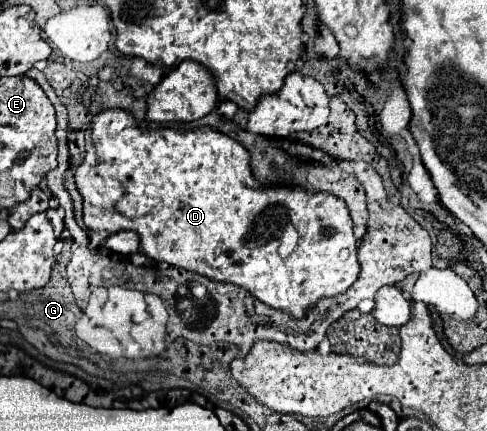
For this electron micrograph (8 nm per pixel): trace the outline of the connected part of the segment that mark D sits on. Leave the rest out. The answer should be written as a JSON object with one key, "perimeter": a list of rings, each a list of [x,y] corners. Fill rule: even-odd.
{"perimeter":[[[110,109],[110,111],[98,113],[92,119],[92,123],[88,125],[88,129],[84,131],[84,135],[86,135],[86,159],[76,169],[76,187],[84,199],[84,223],[90,231],[110,231],[110,233],[116,233],[120,229],[136,231],[140,235],[140,251],[146,253],[148,257],[170,263],[174,267],[182,267],[182,269],[206,275],[208,279],[214,279],[214,281],[240,285],[246,291],[250,291],[250,295],[254,295],[256,299],[266,303],[268,307],[286,311],[288,315],[294,315],[294,317],[302,317],[302,313],[308,311],[312,305],[316,305],[316,301],[322,297],[344,293],[358,279],[358,271],[360,271],[360,265],[356,259],[358,241],[352,233],[352,219],[350,219],[346,203],[342,203],[340,197],[334,197],[330,193],[306,193],[304,189],[298,189],[298,187],[296,189],[260,187],[260,183],[254,179],[254,175],[250,171],[250,153],[236,139],[232,139],[212,127],[202,127],[196,131],[176,131],[176,129],[140,131],[134,125],[134,117],[128,111],[120,111],[120,109]],[[284,223],[290,223],[298,231],[300,237],[298,237],[296,249],[286,259],[280,259],[278,231],[280,231],[280,225],[284,225]]]}

